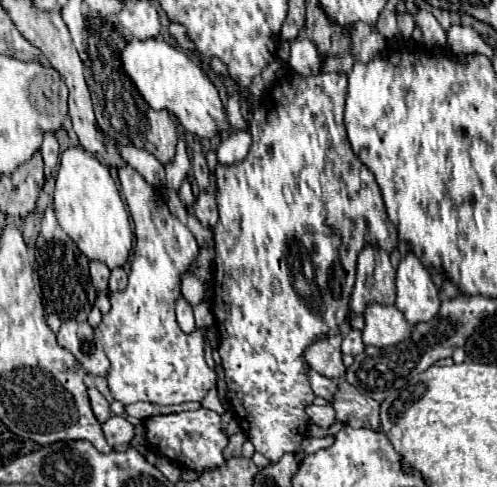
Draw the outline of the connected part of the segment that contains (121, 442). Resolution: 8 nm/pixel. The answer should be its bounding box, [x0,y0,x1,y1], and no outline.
[102,415,134,449]

